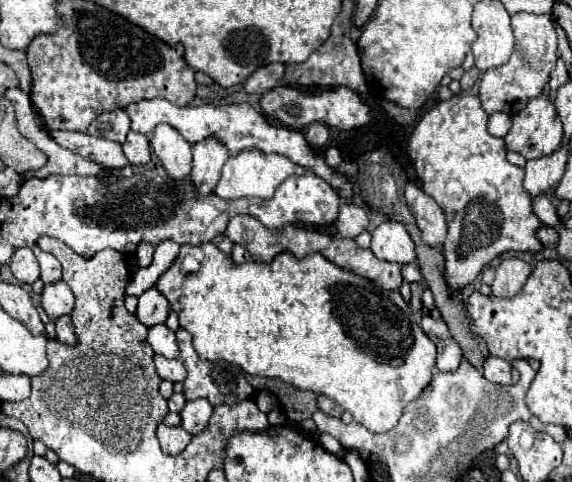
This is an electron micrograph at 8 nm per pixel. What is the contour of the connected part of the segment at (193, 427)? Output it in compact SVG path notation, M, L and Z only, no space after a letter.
M198 398L198 400L192 400L192 402L186 402L184 410L180 412L182 416L182 428L188 430L190 434L198 434L206 428L206 422L210 420L210 414L212 414L212 406L206 398Z

